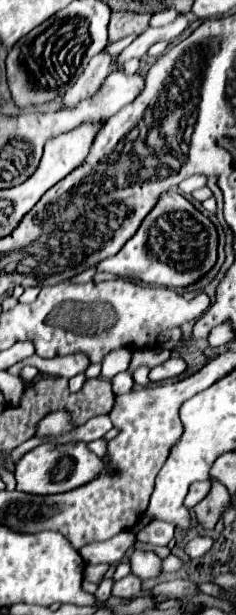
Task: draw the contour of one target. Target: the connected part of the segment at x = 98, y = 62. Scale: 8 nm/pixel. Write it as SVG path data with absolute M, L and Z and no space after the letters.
M102 51L100 55L96 55L90 63L88 63L88 67L84 69L84 73L82 73L82 77L74 83L74 87L72 89L68 89L68 93L64 95L64 107L72 107L72 105L76 105L80 99L84 99L84 97L92 97L98 89L100 89L100 85L104 83L104 79L108 77L108 73L110 73L110 61L112 61L112 55L108 55L106 51Z

